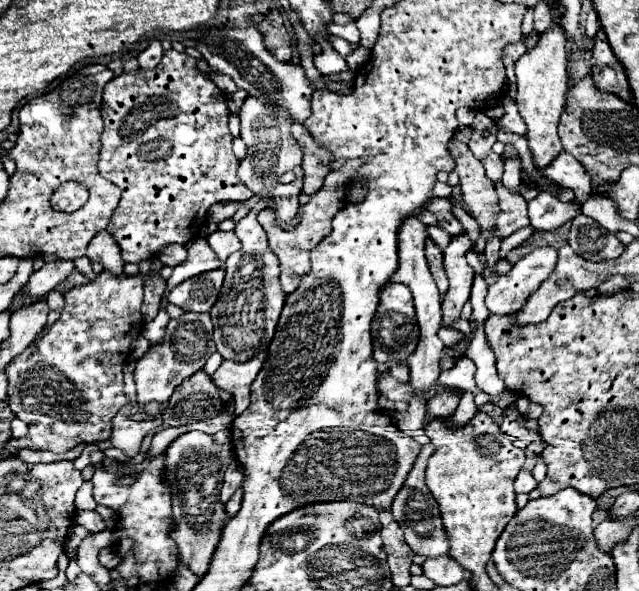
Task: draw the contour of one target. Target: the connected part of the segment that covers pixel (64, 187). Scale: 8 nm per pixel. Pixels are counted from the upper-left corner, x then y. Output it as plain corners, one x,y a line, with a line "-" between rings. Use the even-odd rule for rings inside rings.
75,181
61,184
51,196
51,206
59,212
71,213
82,207
88,200
88,189

